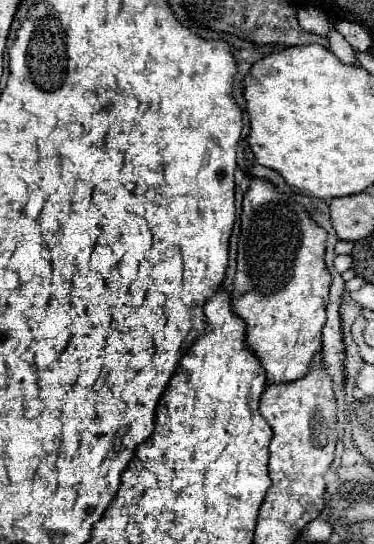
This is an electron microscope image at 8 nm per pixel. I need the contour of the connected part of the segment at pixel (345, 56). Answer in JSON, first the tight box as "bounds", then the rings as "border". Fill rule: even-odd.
{"bounds":[328,28,358,66],"border":[[[330,28],[328,40],[330,40],[330,50],[338,56],[338,60],[340,60],[342,64],[346,64],[346,66],[358,66],[354,48],[344,40],[344,36],[342,36],[340,32],[336,32],[334,28]]]}

